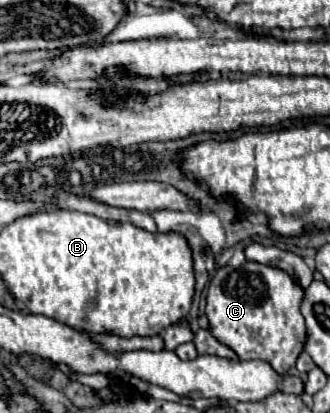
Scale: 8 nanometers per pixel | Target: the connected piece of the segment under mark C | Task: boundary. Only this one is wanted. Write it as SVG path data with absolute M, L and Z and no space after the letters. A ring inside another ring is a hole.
M247 261L239 269L233 269L229 265L221 267L215 277L211 279L209 293L207 293L207 307L205 313L209 317L209 331L217 341L227 345L237 353L241 361L267 361L279 375L289 373L295 367L297 355L303 351L307 341L307 329L305 319L301 315L301 303L303 303L305 291L299 287L285 271Z

